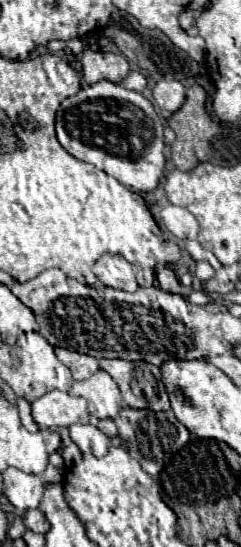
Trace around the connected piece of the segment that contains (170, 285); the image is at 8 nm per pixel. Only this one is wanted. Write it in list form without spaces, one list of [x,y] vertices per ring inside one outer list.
[[[158,266],[158,268],[156,268],[156,278],[158,278],[160,288],[162,288],[164,292],[170,292],[170,294],[188,294],[188,292],[190,292],[190,288],[184,288],[184,286],[178,282],[176,274],[174,274],[168,266]]]

